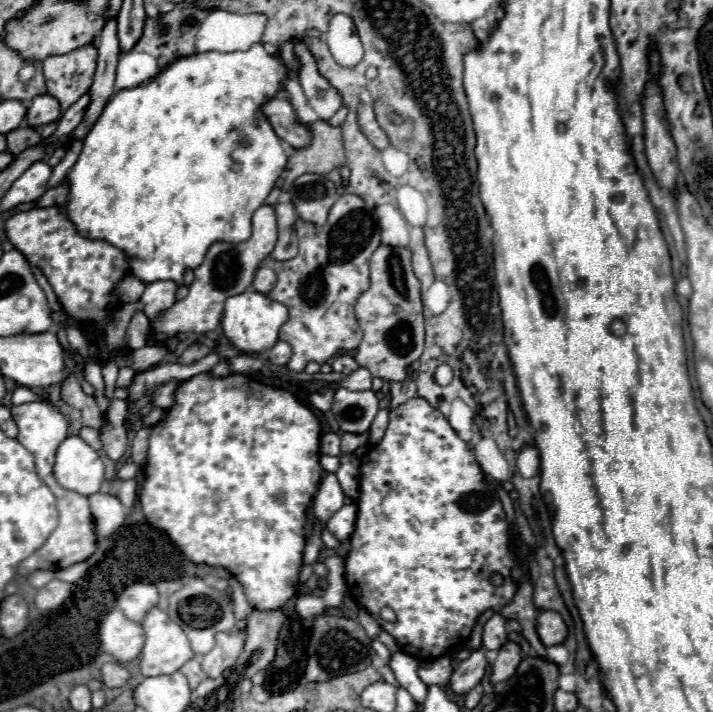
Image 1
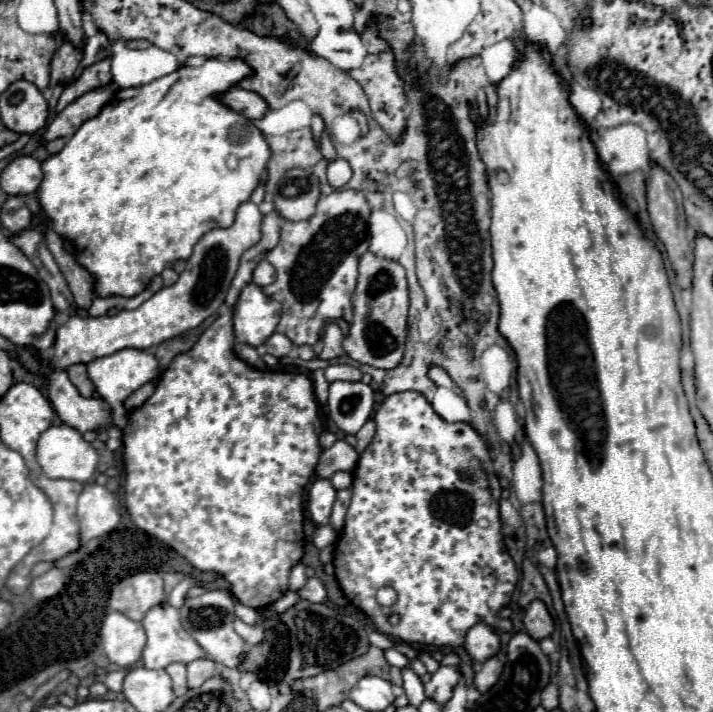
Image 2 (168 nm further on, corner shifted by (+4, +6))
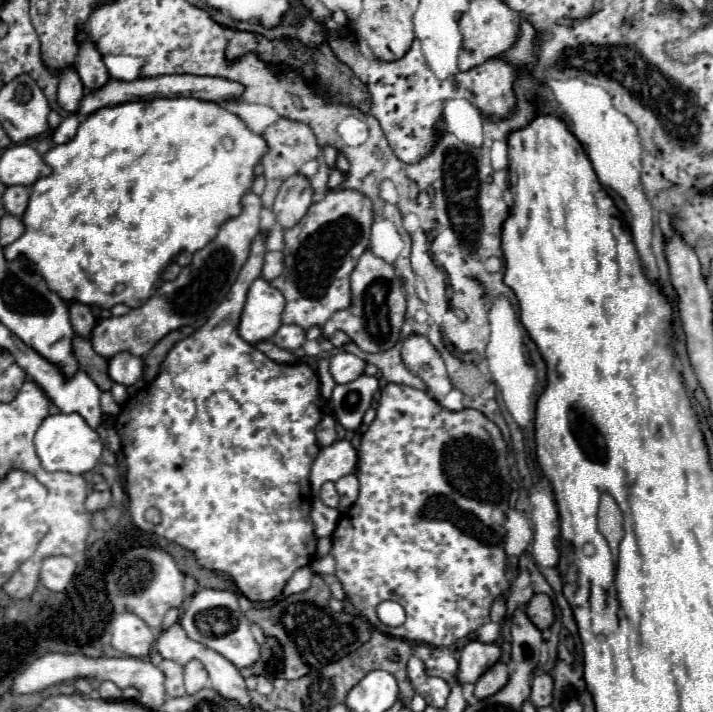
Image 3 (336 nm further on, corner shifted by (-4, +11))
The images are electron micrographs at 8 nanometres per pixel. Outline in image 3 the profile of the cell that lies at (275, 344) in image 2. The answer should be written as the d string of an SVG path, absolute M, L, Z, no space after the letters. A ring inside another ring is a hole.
M282 324L278 328L278 332L270 338L276 346L280 348L286 348L286 350L296 350L304 344L306 340L306 330L296 326L296 324Z

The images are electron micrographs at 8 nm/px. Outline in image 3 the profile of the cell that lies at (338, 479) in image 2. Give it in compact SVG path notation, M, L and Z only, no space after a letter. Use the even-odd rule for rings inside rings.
M348 474L348 476L342 476L338 482L336 482L336 490L340 494L340 504L338 504L338 510L340 512L346 512L358 498L358 478L354 474Z

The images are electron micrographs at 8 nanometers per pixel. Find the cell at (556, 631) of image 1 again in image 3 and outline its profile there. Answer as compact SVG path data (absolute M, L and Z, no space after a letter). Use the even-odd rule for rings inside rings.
M536 594L526 608L528 618L532 620L532 624L538 630L546 630L550 628L550 624L554 622L554 608L552 608L552 600L546 594Z

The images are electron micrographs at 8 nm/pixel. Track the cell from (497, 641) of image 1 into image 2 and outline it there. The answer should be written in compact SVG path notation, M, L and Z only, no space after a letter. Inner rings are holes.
M480 623L480 625L474 625L468 631L464 649L470 653L470 657L474 661L484 661L484 659L488 659L488 657L492 657L492 655L498 653L500 639L498 639L496 631L490 625Z

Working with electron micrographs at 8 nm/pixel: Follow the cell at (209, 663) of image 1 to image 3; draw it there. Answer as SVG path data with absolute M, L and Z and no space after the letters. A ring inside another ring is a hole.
M190 660L184 666L184 684L186 684L188 694L196 694L198 690L208 686L208 672L200 664L200 660Z

